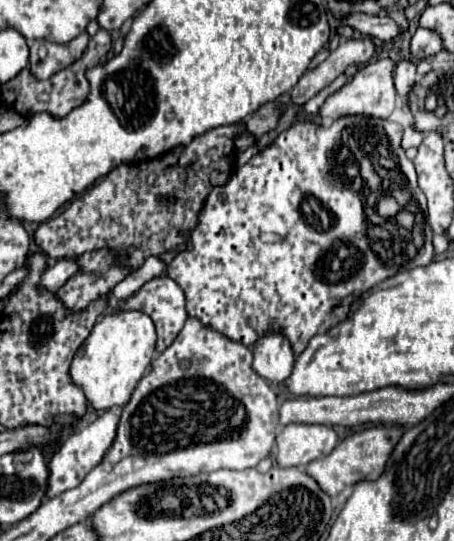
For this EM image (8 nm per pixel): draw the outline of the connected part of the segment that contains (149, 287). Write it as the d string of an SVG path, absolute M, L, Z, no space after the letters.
M169 276L149 280L119 310L141 310L151 316L157 328L157 352L163 352L177 338L187 320L183 290Z

